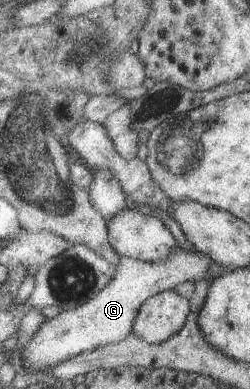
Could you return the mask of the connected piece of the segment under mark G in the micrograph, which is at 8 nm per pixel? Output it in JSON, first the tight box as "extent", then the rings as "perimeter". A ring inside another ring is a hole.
{"extent":[22,246,233,372],"perimeter":[[[180,246],[166,258],[154,262],[122,257],[115,277],[93,299],[70,310],[62,310],[54,318],[45,321],[22,351],[23,367],[28,372],[43,372],[80,353],[119,343],[134,331],[134,323],[140,309],[150,297],[165,290],[175,289],[175,285],[183,281],[196,283],[199,280],[207,280],[212,284],[231,270],[233,269],[226,268],[209,257],[209,254]]]}

